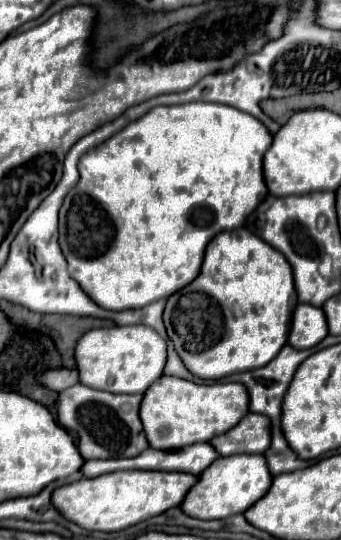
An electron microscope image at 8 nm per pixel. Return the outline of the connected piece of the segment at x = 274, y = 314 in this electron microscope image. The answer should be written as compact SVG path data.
M238 228L218 234L208 244L200 276L188 286L184 286L184 290L178 290L168 298L164 310L164 324L186 368L194 376L218 380L236 372L266 366L270 360L276 358L276 354L288 342L290 320L294 312L290 298L294 294L294 276L288 260L276 248L268 246L268 242L254 236L250 230Z

